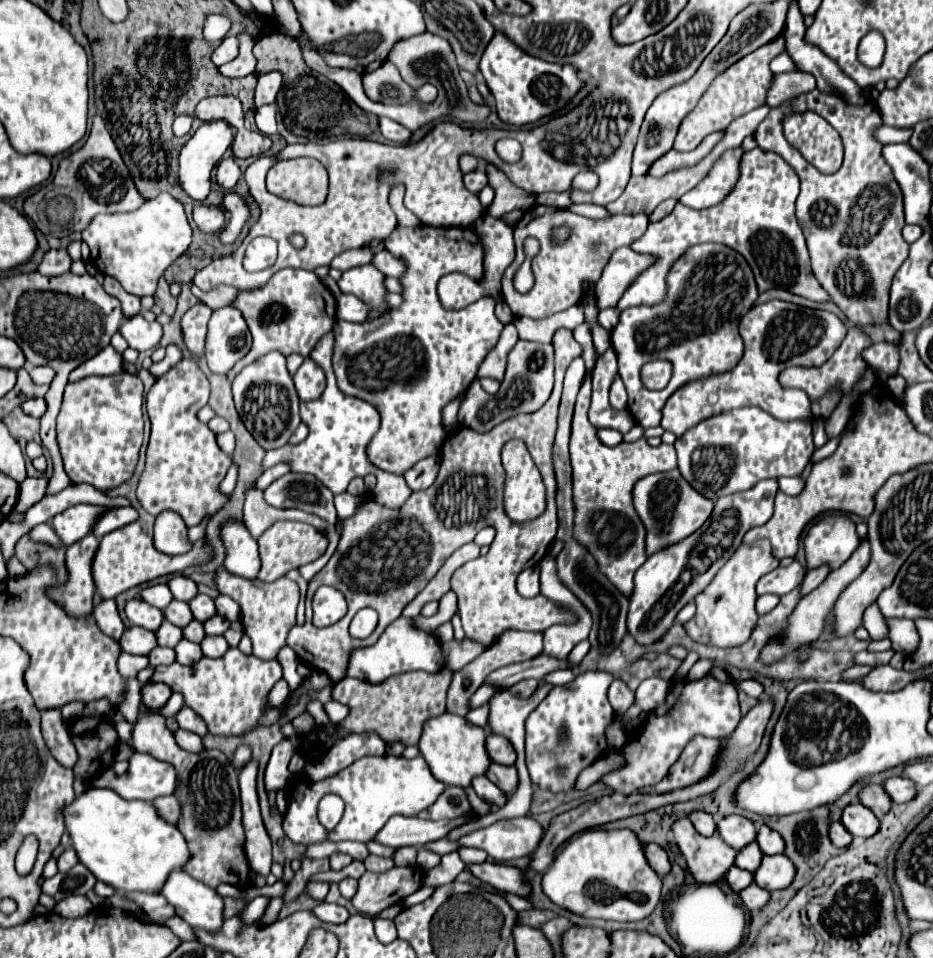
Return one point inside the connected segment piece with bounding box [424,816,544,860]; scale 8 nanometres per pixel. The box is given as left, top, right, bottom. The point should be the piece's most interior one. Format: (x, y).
(506, 839)

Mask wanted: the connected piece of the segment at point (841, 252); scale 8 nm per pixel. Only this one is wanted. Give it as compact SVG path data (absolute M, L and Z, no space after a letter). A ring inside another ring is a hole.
M818 88L804 92L788 102L782 102L776 108L770 108L768 116L762 120L762 124L756 128L754 138L758 142L758 146L762 150L770 150L780 154L800 176L802 188L796 200L796 218L800 222L800 228L806 236L808 242L808 250L810 250L810 258L812 258L812 270L816 280L820 282L820 286L832 296L834 304L856 324L880 324L888 320L888 292L890 292L890 282L896 274L896 270L902 266L902 262L908 258L908 242L902 238L902 228L904 228L904 204L902 204L902 190L892 174L892 168L886 164L886 160L882 158L882 144L874 138L874 132L882 126L882 118L880 112L876 110L876 104L872 98L866 100L866 106L852 106L848 102L844 102L844 98L836 96L836 94L824 94ZM800 112L816 112L820 114L828 124L832 124L834 130L838 130L842 144L844 144L844 164L840 166L838 172L834 174L822 174L818 172L818 168L814 168L794 146L790 146L784 138L784 130L782 130L782 122L786 116L790 114L800 114ZM880 202L892 202L888 216L882 220L882 228L878 228L878 232L874 234L874 222L878 222L876 218L880 218ZM844 260L858 260L864 270L866 270L866 288L860 294L852 294L846 296L838 286L836 286L836 270Z

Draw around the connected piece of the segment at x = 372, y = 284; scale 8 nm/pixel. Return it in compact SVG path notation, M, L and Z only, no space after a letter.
M372 264L366 266L358 266L358 268L350 268L346 272L342 272L342 278L338 280L338 286L342 292L350 292L358 298L362 298L366 304L378 308L370 314L370 318L382 316L388 308L384 306L384 274L380 274Z

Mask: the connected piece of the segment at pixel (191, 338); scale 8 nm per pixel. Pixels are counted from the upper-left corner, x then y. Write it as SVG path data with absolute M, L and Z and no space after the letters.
M204 304L192 306L184 316L182 316L182 338L186 348L190 350L192 356L202 356L205 350L206 326L212 316L212 310Z

